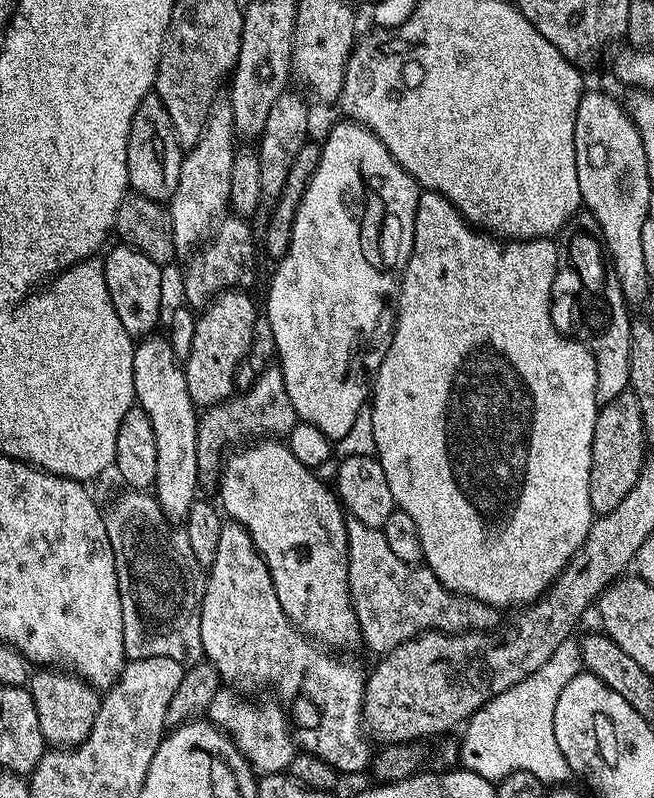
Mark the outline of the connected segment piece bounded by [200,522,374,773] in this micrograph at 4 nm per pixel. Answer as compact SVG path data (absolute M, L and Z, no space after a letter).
M225 522L222 526L218 550L204 581L200 633L204 660L214 665L225 685L249 684L252 688L260 688L263 684L269 684L277 692L275 695L279 703L290 717L294 739L303 751L322 758L334 766L337 773L363 772L371 765L373 745L368 745L367 735L360 736L364 722L365 669L360 669L352 660L343 660L340 657L343 655L333 654L317 646L300 629L294 627L286 610L282 610L282 602L278 602L278 594L274 594L274 582L266 562L241 524Z

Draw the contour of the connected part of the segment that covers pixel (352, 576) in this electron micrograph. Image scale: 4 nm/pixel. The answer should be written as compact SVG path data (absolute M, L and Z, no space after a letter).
M349 519L347 521L346 534L348 535L348 589L350 590L350 598L352 599L352 605L354 606L354 614L356 615L356 621L360 627L360 638L363 647L368 647L370 651L376 652L375 654L383 654L394 650L402 642L406 642L410 638L419 636L422 632L475 632L483 629L485 626L493 623L491 611L485 610L483 607L477 605L474 598L469 596L459 596L457 592L452 592L446 586L442 586L442 582L438 582L438 578L430 571L423 563L419 564L407 564L401 562L398 557L390 551L390 546L386 542L383 531L374 526L366 526L366 522L358 522L357 520Z

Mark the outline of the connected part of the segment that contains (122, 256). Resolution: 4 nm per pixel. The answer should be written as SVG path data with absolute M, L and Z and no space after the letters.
M109 247L102 256L106 290L110 292L110 302L114 302L114 310L118 313L118 319L122 321L126 334L133 338L143 338L157 331L160 307L164 304L164 276L160 273L163 271L161 265L155 264L137 249L117 247Z

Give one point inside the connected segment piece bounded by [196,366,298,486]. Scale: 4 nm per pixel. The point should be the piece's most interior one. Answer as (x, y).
(264, 410)

